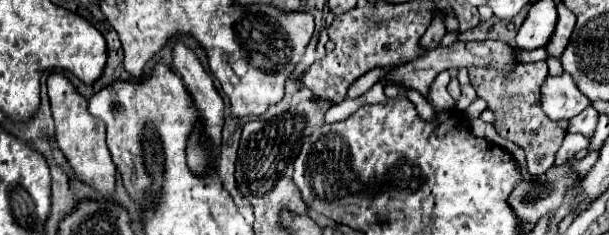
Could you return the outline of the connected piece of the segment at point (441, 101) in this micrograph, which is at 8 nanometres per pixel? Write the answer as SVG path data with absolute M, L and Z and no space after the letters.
M440 72L434 78L434 82L430 84L426 100L434 108L434 112L442 112L442 110L452 110L454 108L454 100L450 98L450 94L446 90L448 82L450 82L450 74L448 72Z

